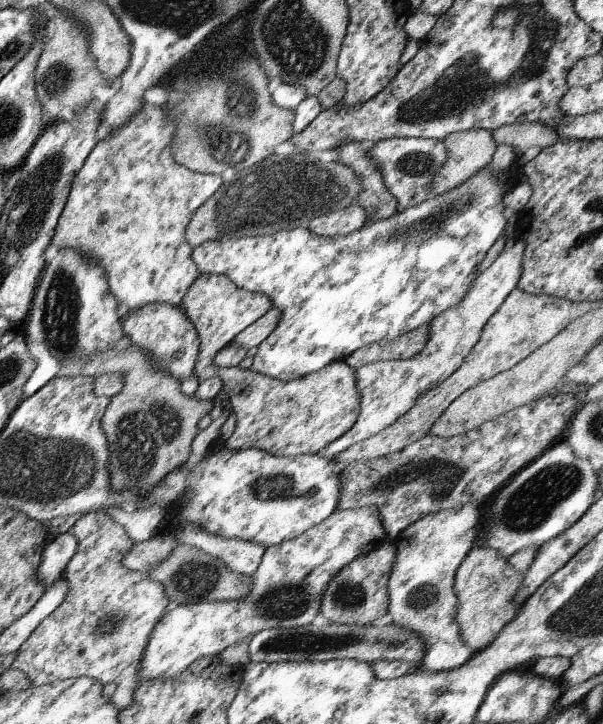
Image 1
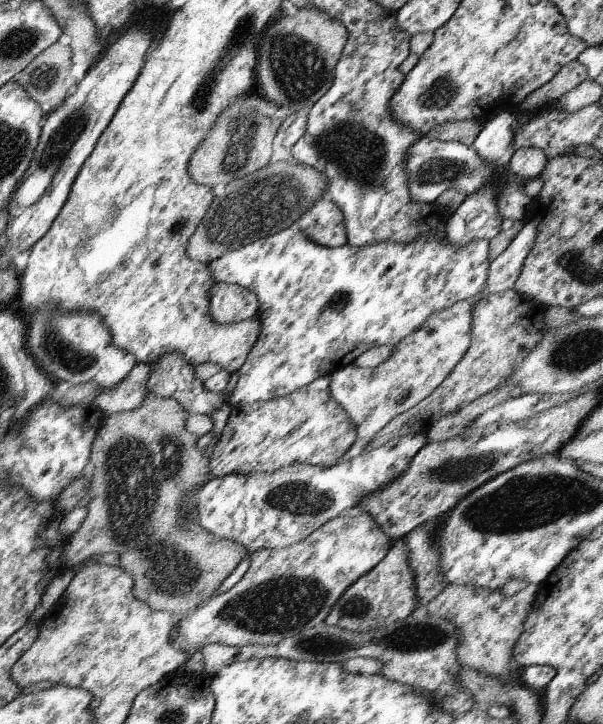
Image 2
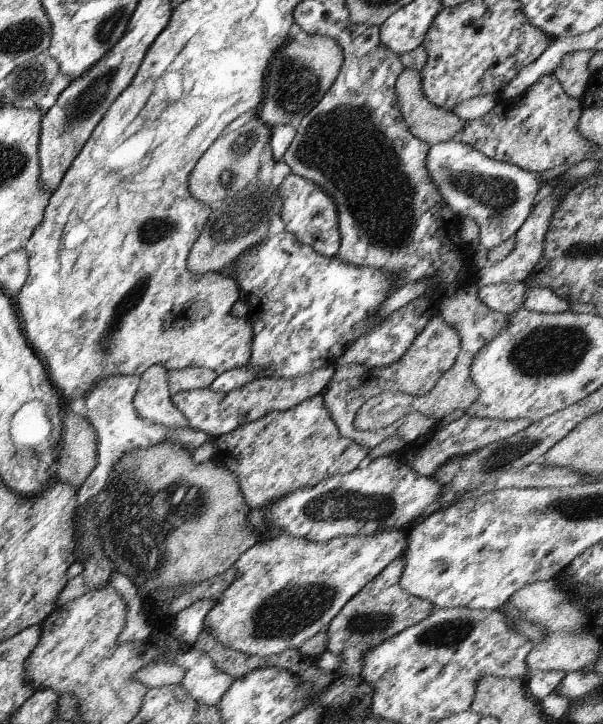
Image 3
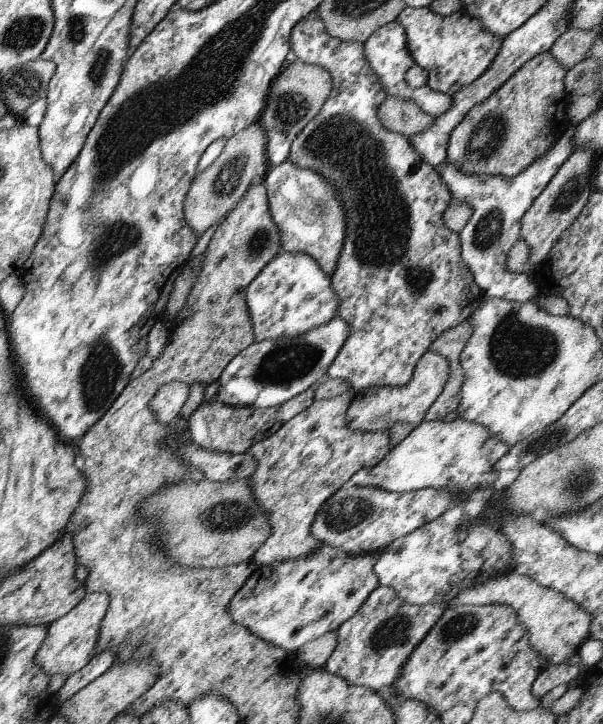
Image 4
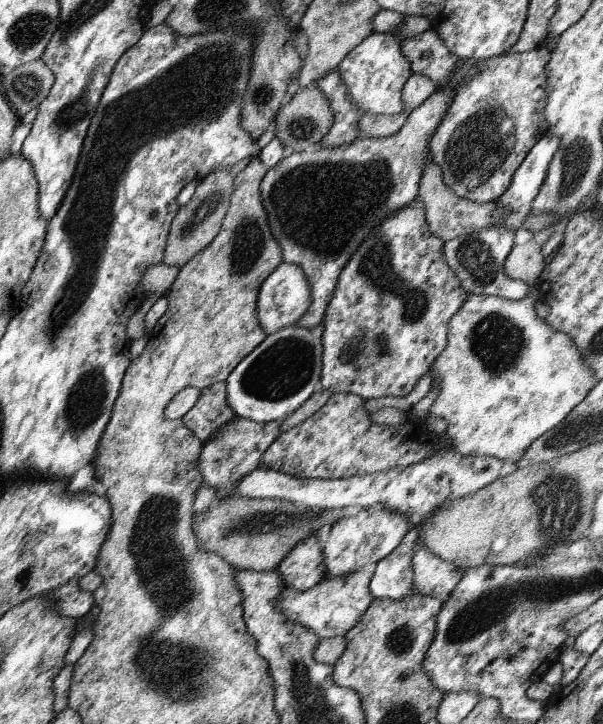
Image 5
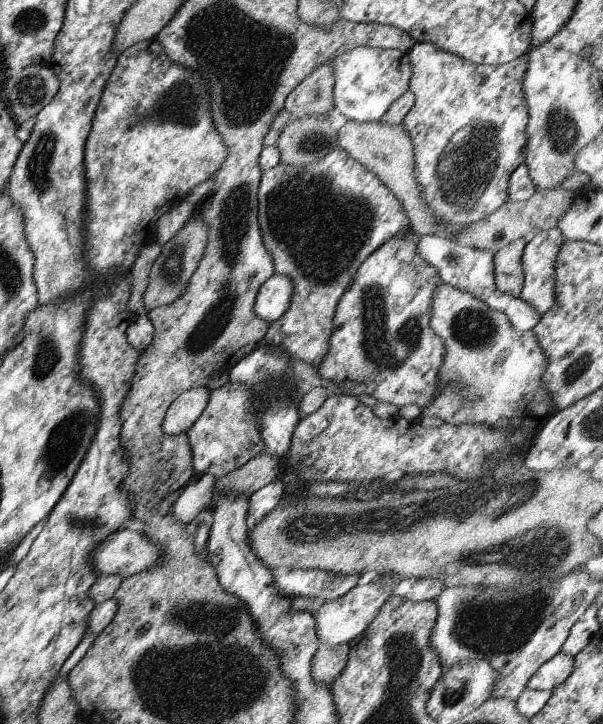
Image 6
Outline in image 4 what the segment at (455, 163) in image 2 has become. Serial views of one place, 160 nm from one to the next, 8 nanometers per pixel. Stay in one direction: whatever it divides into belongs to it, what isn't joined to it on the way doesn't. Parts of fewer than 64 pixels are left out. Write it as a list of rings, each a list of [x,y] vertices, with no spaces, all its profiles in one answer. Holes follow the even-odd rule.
[[[574,126],[567,127],[543,155],[535,159],[527,169],[509,178],[501,175],[491,177],[485,173],[462,173],[461,169],[445,160],[437,167],[441,168],[438,175],[448,188],[451,198],[466,202],[471,207],[470,219],[458,233],[460,258],[474,283],[480,288],[482,296],[525,302],[536,299],[541,294],[536,279],[531,274],[514,273],[506,269],[505,257],[512,244],[519,239],[523,213],[572,153],[573,131]]]

